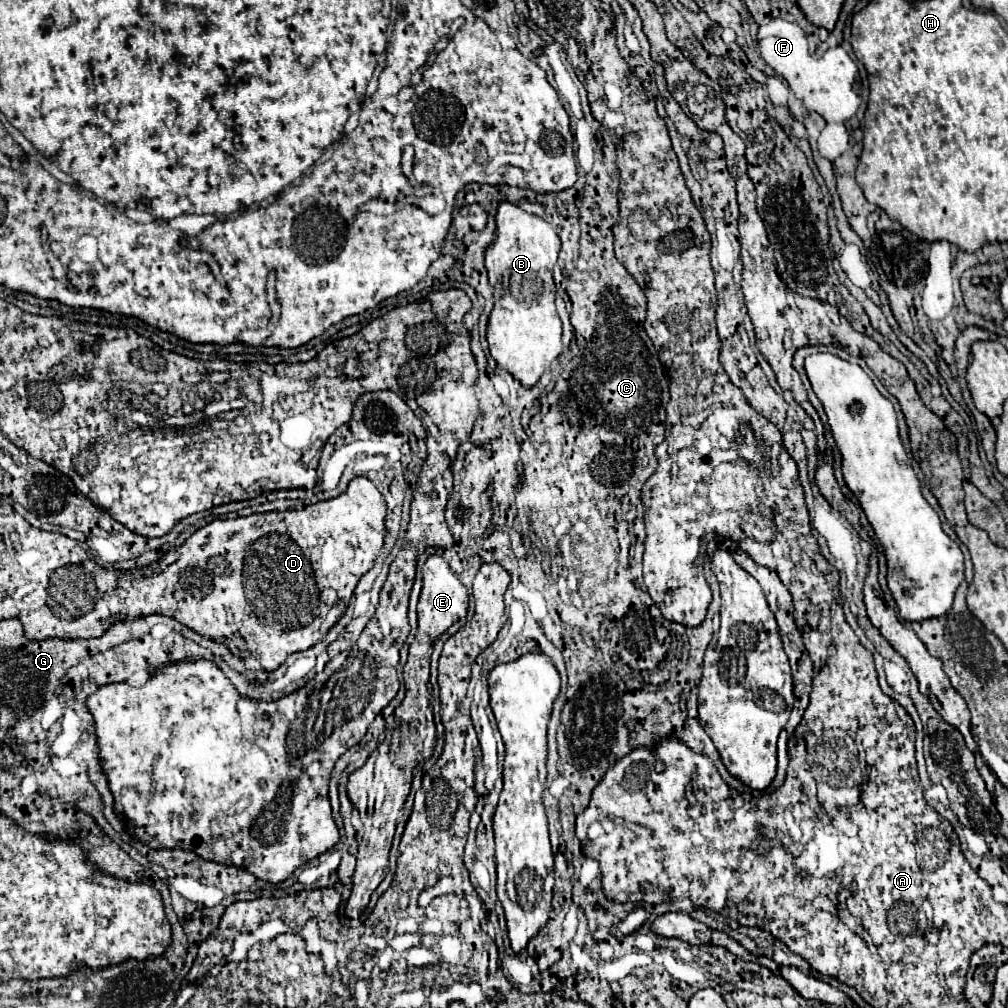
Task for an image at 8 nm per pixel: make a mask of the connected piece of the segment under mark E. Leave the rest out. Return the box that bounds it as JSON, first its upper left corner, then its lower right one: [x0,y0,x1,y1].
[345,556,467,918]

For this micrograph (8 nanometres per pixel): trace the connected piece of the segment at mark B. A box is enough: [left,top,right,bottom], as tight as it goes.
[485,202,563,388]

